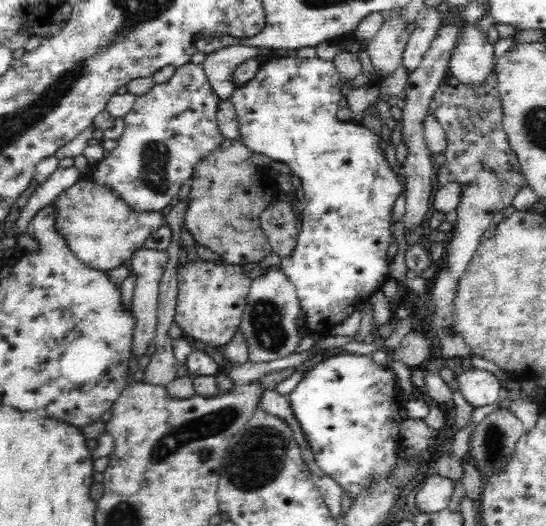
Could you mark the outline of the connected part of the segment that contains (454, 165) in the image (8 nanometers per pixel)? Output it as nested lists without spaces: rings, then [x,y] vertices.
[[[495,71],[475,87],[460,83],[456,77],[450,80],[446,78],[436,89],[429,104],[429,112],[445,132],[446,165],[452,181],[460,185],[460,202],[455,208],[458,220],[449,234],[442,266],[434,278],[430,297],[433,305],[426,320],[434,332],[434,338],[438,340],[440,359],[457,364],[469,362],[472,354],[464,337],[455,331],[453,325],[453,300],[456,300],[460,278],[476,255],[486,230],[495,225],[504,208],[513,205],[516,193],[529,186],[519,160],[513,154],[508,133],[503,129],[503,104],[497,84]]]

